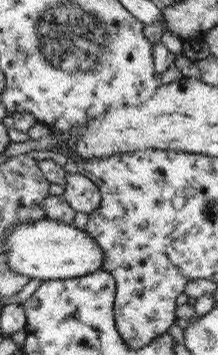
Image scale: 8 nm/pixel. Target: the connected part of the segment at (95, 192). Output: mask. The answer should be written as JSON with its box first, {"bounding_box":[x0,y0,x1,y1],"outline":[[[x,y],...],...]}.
{"bounding_box":[62,173,102,214],"outline":[[[81,173],[66,176],[65,192],[62,194],[74,211],[91,214],[102,199],[96,184]]]}

